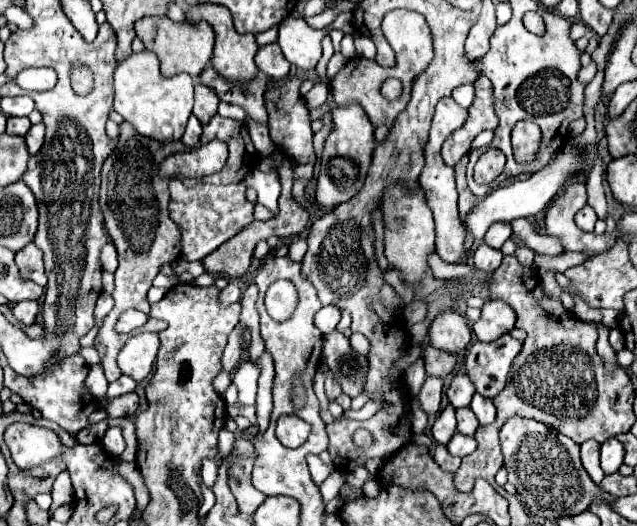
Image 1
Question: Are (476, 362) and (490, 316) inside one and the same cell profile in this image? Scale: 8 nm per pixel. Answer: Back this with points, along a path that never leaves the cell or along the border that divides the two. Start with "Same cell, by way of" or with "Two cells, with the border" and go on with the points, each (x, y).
Two cells, with the border (477, 341), (486, 343), (492, 342), (493, 340), (496, 340), (497, 338), (503, 336), (503, 334), (509, 333)

